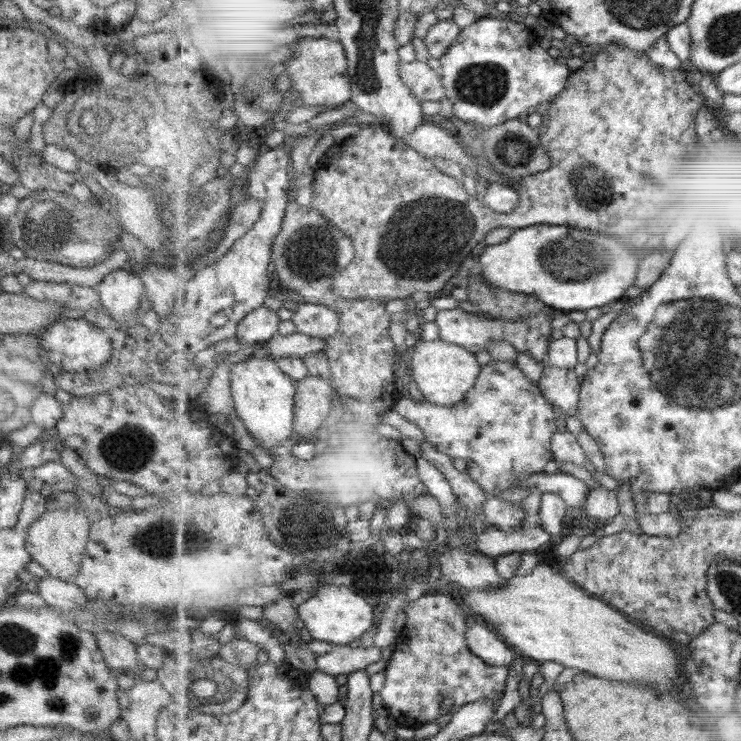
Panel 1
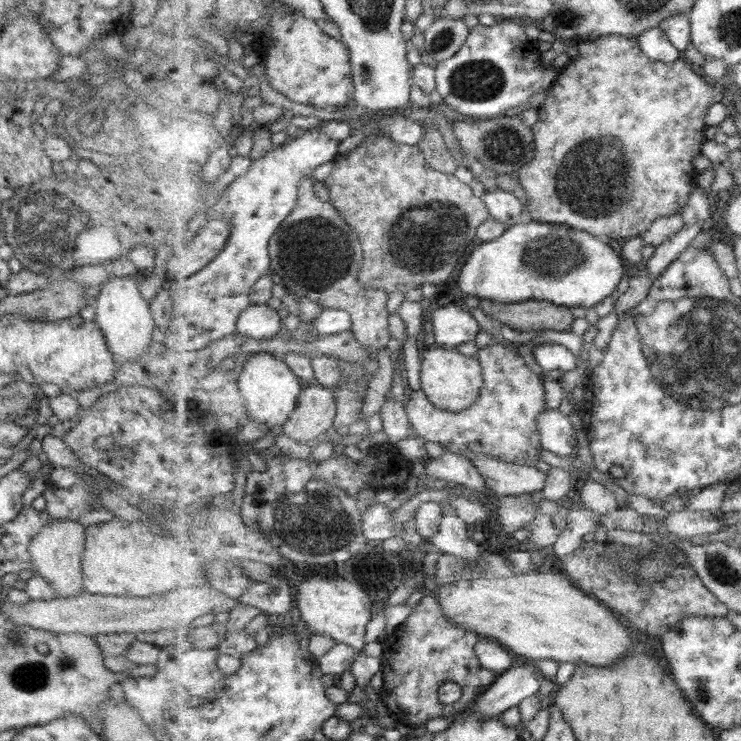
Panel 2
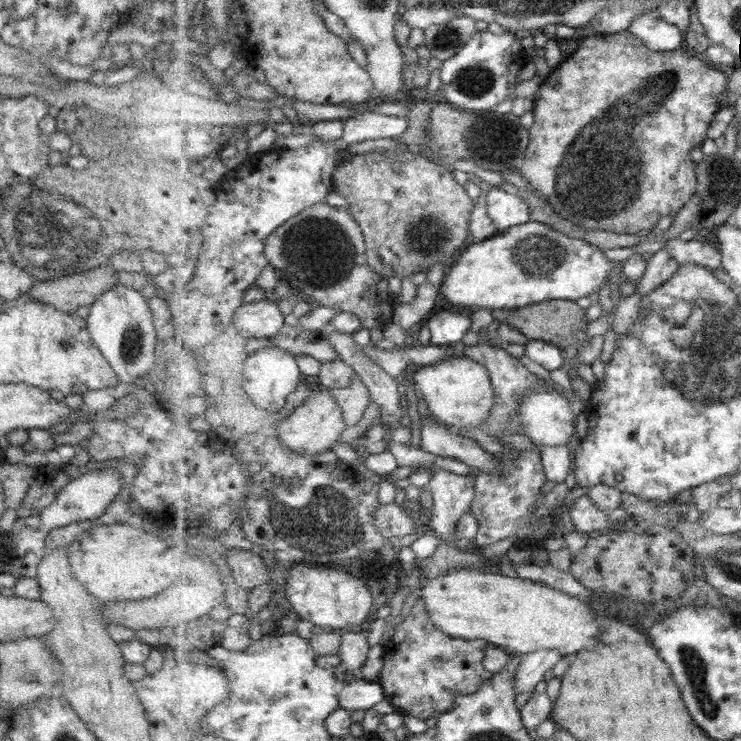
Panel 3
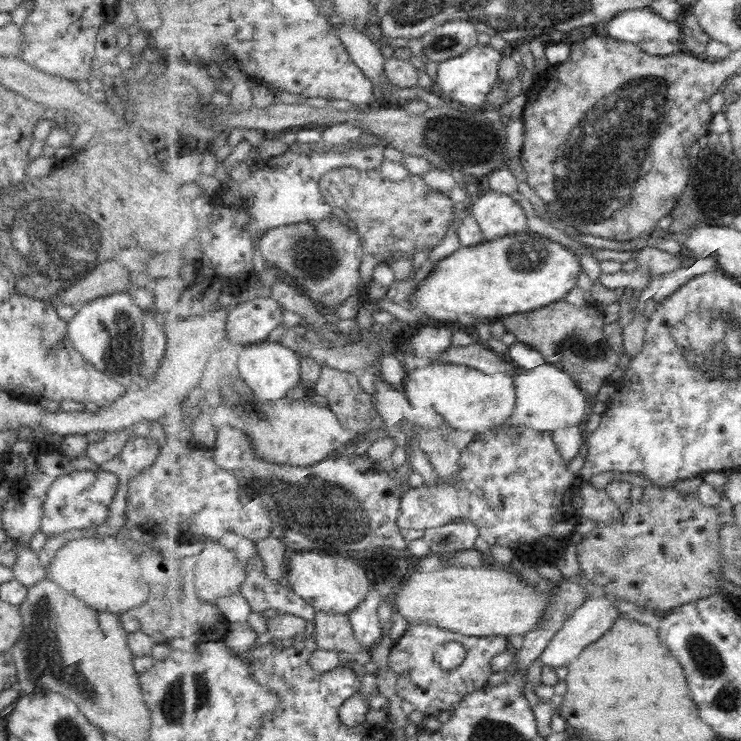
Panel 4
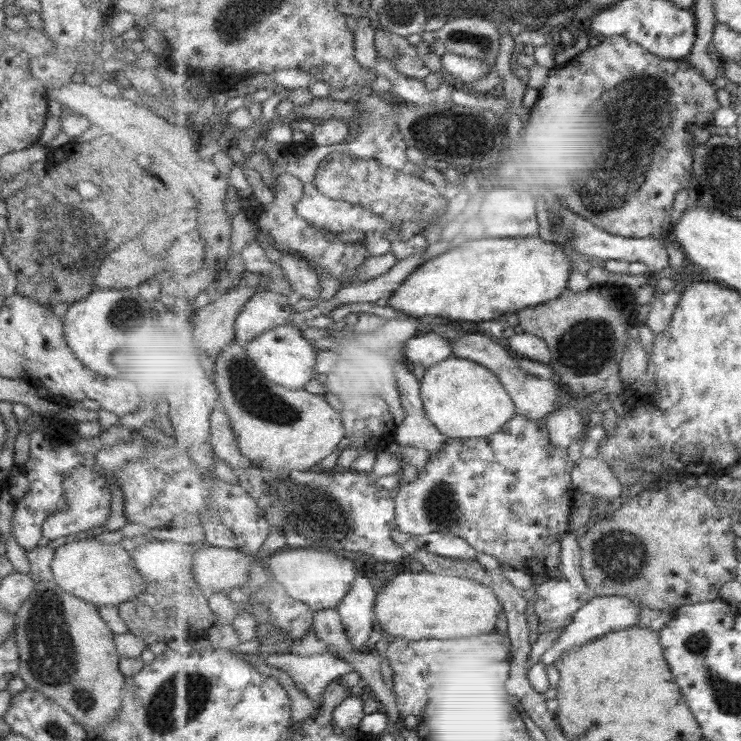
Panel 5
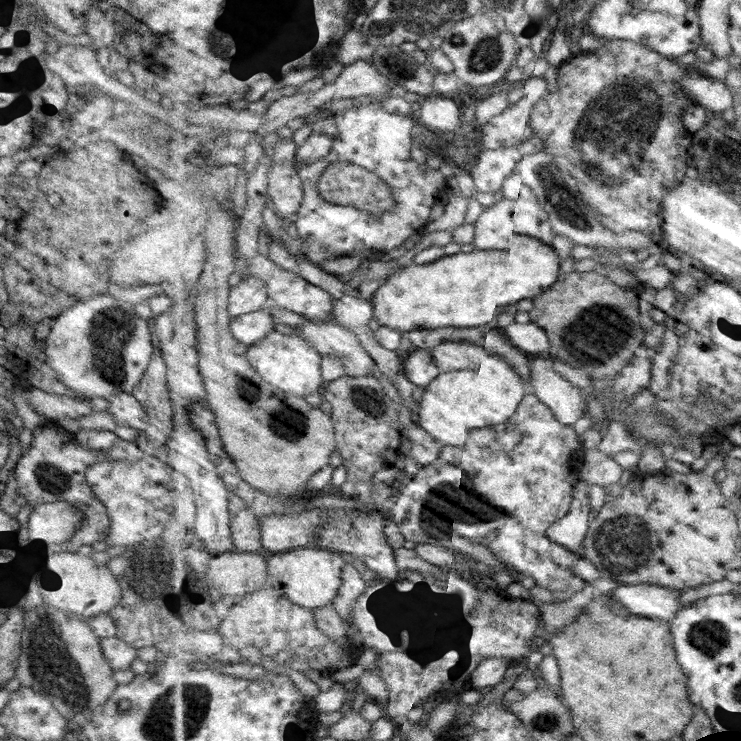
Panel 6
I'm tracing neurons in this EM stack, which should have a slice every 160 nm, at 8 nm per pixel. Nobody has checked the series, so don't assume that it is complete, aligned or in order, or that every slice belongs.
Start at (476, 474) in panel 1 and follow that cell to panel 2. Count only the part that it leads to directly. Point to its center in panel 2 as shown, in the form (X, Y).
(504, 424)

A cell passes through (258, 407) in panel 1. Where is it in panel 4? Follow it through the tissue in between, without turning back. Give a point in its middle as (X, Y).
(273, 370)

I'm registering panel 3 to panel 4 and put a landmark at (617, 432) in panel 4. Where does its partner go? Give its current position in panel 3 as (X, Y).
(609, 437)

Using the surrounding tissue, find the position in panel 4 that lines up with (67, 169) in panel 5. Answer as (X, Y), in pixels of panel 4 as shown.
(59, 174)

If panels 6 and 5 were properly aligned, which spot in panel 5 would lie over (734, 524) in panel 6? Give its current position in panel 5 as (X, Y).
(732, 533)

